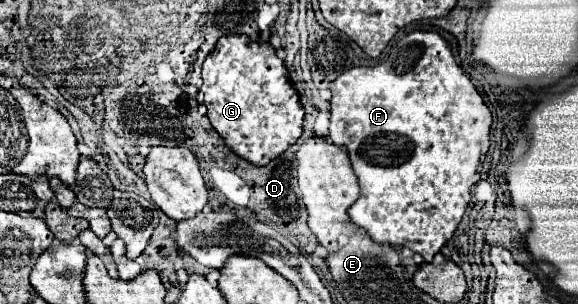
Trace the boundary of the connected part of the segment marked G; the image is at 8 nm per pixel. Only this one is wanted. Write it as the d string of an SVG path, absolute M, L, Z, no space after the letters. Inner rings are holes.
M230 34L222 36L214 50L208 54L202 66L202 92L204 92L204 104L208 108L208 118L214 130L224 138L226 146L230 146L238 156L244 160L266 166L270 160L280 156L288 146L292 146L300 134L302 134L302 122L304 122L304 106L300 104L298 92L294 90L288 70L278 58L276 50L270 44L254 42L244 34Z

